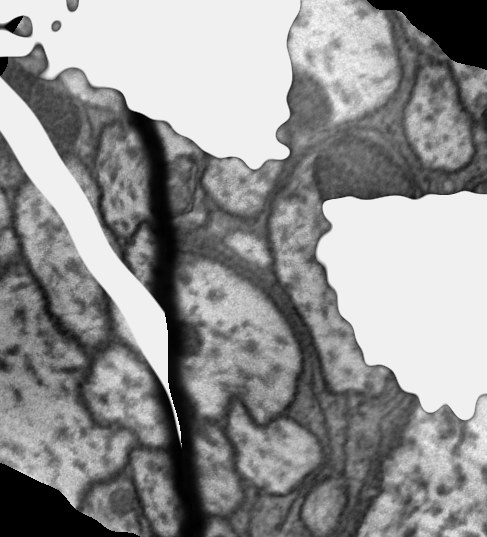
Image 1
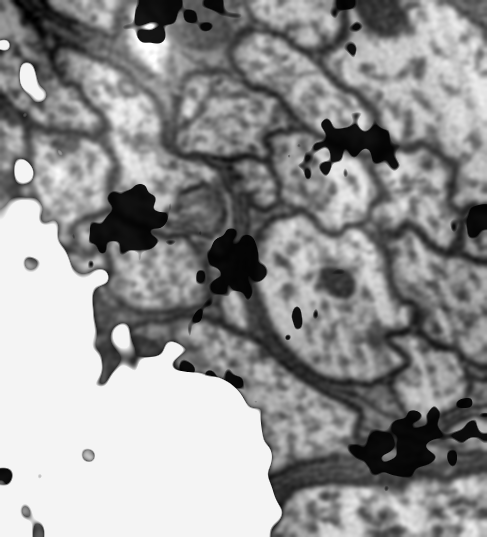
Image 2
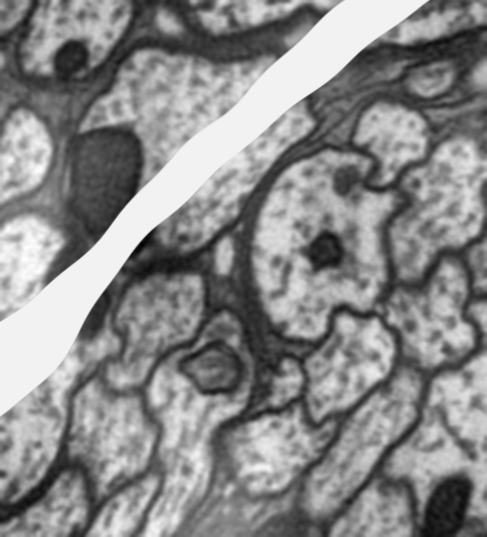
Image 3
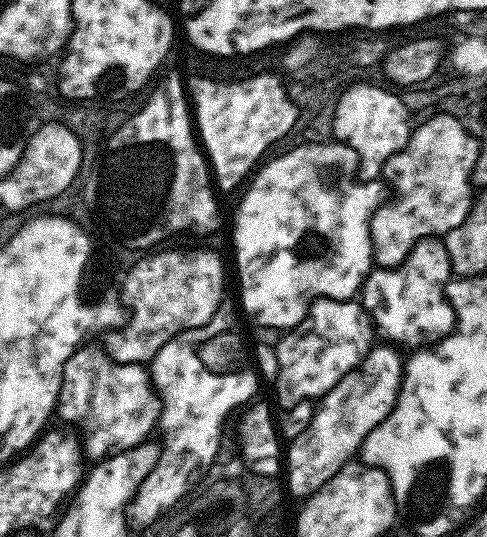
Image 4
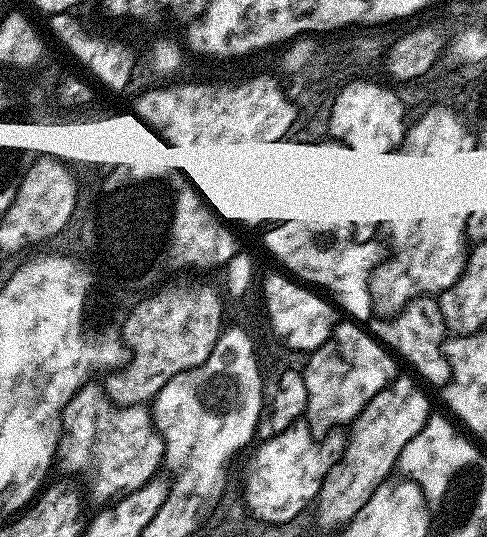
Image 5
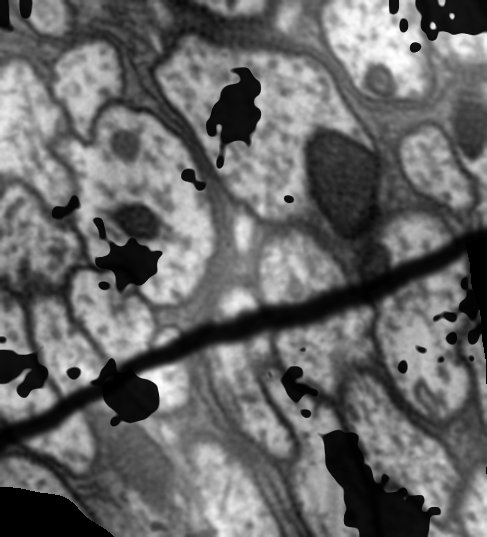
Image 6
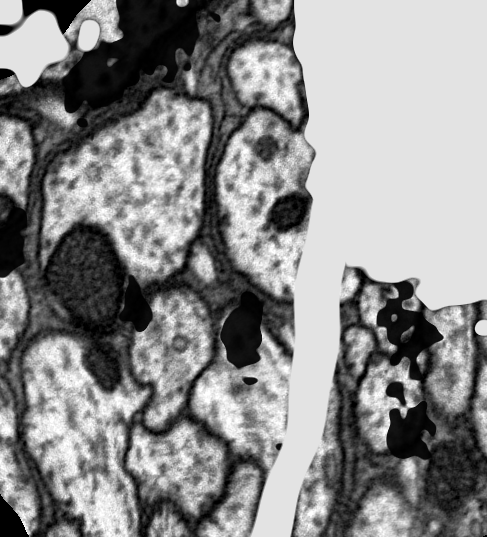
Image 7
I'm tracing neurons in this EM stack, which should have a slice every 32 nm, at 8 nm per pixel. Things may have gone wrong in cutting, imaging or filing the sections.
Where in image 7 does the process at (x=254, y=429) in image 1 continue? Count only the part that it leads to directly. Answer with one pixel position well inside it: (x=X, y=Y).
(x=267, y=74)

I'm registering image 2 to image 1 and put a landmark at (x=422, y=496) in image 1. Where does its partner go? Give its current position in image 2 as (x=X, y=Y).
(x=445, y=514)

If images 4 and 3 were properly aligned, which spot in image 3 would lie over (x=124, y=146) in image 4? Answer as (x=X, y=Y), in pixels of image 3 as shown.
(x=94, y=131)

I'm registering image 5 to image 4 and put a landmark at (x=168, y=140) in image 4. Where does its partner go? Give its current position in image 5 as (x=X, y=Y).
(x=166, y=180)

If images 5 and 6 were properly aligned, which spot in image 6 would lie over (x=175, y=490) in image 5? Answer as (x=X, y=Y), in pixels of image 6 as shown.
(x=261, y=391)

